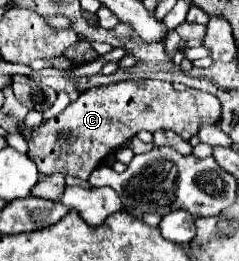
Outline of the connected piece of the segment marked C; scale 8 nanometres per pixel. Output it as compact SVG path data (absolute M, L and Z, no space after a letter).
M128 79L104 87L92 87L80 93L80 97L60 115L42 123L34 133L24 131L24 125L20 125L20 133L28 141L28 155L42 175L64 173L88 179L94 167L98 167L116 147L122 147L142 129L150 133L170 129L184 141L190 141L198 135L202 125L214 125L220 117L222 107L212 93L198 89L176 91L170 81L160 79Z

